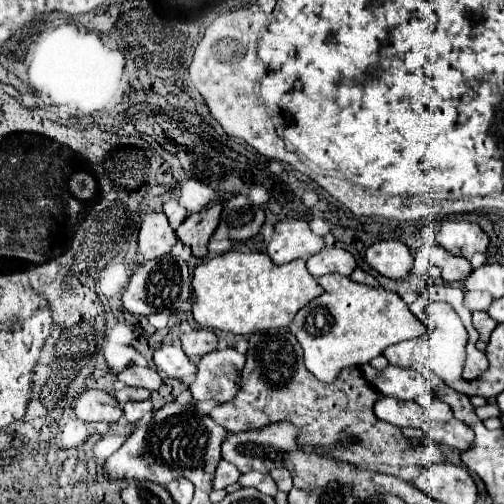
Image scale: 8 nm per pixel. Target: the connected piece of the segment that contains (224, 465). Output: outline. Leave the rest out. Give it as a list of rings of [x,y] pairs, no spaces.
[[[222,461],[216,471],[218,471],[218,477],[216,477],[214,483],[212,483],[214,489],[226,489],[228,485],[236,483],[238,477],[242,475],[242,473],[240,473],[232,463],[228,463],[228,461]]]

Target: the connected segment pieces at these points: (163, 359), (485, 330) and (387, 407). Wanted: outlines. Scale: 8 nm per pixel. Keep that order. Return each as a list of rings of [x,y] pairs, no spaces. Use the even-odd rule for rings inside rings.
[[[162,345],[154,351],[154,365],[160,375],[182,379],[196,373],[196,365],[186,357],[178,345]]]
[[[474,311],[474,315],[472,315],[474,319],[474,327],[478,329],[478,333],[480,333],[480,339],[478,339],[478,343],[476,343],[476,347],[480,349],[480,351],[484,351],[486,349],[486,345],[488,345],[488,341],[490,341],[490,333],[496,329],[496,321],[488,315],[488,313],[484,313],[484,311]]]
[[[382,397],[374,405],[374,413],[378,419],[392,423],[396,427],[422,429],[428,425],[428,415],[416,401],[400,401],[394,397]]]

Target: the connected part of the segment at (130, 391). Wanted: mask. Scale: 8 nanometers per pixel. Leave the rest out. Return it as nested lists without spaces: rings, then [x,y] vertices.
[[[122,387],[122,389],[114,391],[114,397],[118,399],[118,403],[144,401],[144,399],[150,397],[150,391],[146,391],[146,389],[134,389],[134,387]]]

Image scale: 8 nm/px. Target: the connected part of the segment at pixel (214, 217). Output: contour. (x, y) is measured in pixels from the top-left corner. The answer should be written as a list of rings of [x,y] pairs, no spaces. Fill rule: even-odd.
[[[216,203],[200,213],[192,213],[190,217],[184,219],[184,223],[176,229],[178,239],[188,245],[192,249],[194,257],[204,259],[208,255],[208,241],[214,235],[216,227],[218,227],[218,219],[220,219],[220,211],[222,211],[222,203]]]

